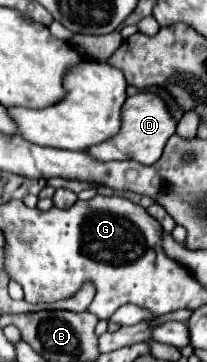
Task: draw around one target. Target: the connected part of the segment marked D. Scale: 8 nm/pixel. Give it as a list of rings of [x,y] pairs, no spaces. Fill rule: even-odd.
[[[137,92],[127,98],[123,106],[123,126],[121,132],[111,138],[109,142],[103,142],[99,146],[89,148],[87,152],[103,162],[109,160],[137,160],[141,164],[155,164],[161,158],[161,152],[167,144],[167,140],[175,134],[177,120],[173,118],[169,106],[165,100],[155,92]]]

